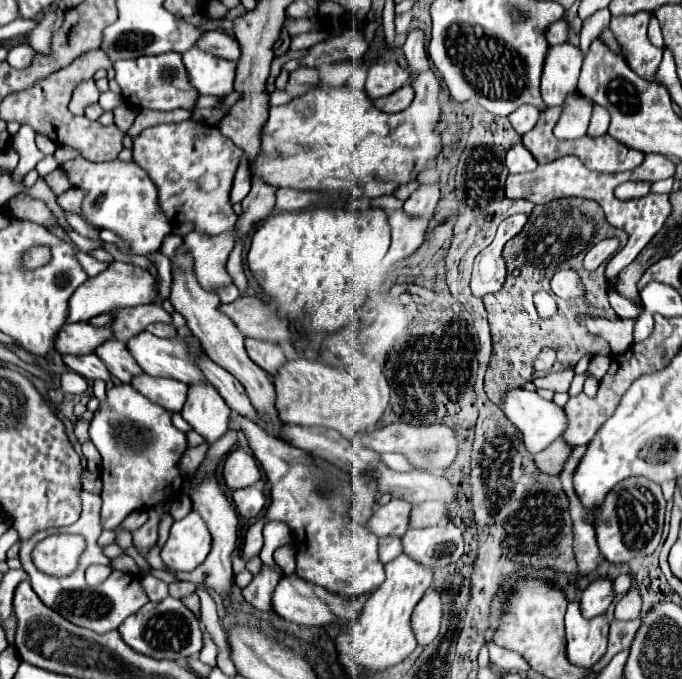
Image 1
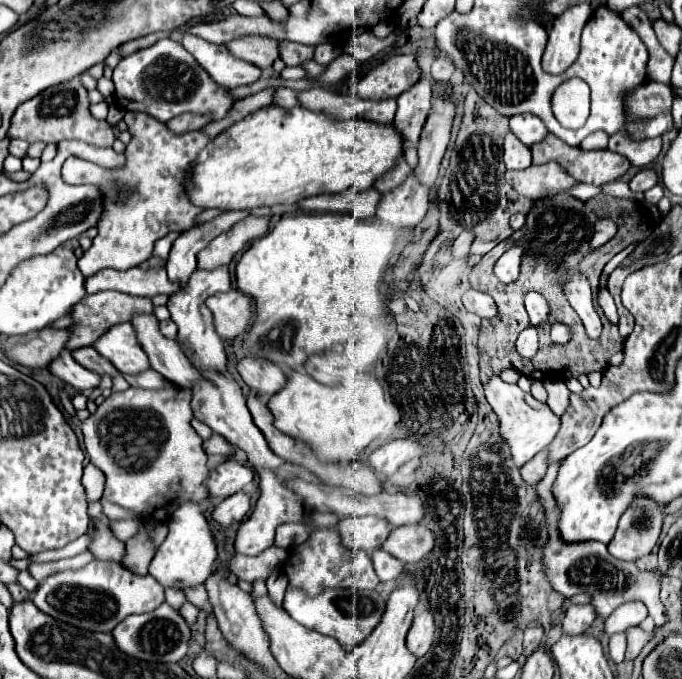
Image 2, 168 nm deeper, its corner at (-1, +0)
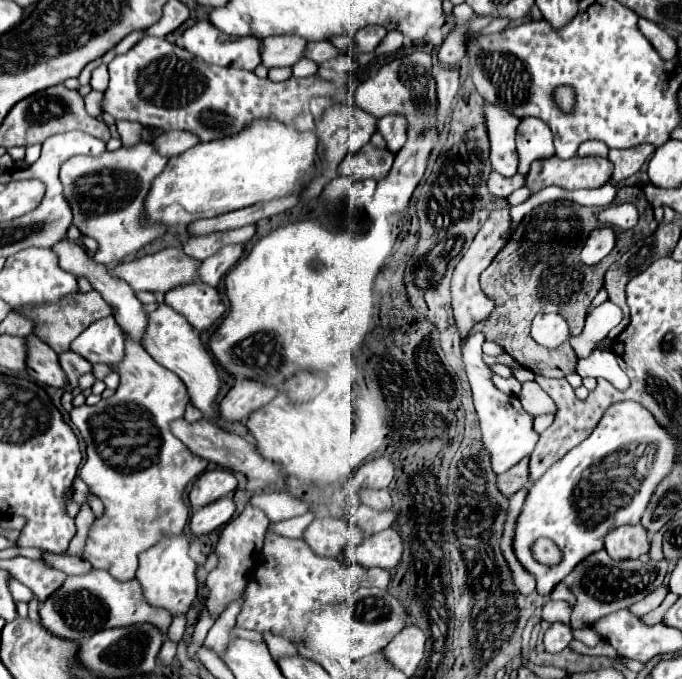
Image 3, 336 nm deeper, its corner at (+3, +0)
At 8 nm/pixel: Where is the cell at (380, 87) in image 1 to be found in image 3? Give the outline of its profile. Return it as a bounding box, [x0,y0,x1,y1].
[356,52,436,212]

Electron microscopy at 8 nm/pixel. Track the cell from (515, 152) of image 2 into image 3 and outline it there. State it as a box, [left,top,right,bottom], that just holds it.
[484,102,520,176]

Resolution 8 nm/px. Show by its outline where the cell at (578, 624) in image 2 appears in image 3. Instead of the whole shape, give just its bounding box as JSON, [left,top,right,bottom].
[544,622,572,654]

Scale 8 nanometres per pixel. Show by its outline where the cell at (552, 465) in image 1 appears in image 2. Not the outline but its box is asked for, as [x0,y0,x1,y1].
[520,450,548,484]

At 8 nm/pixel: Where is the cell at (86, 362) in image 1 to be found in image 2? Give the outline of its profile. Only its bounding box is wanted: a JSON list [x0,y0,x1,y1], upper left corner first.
[50,350,102,390]

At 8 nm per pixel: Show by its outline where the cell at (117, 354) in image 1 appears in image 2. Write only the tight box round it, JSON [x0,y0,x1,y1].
[72,346,120,376]

